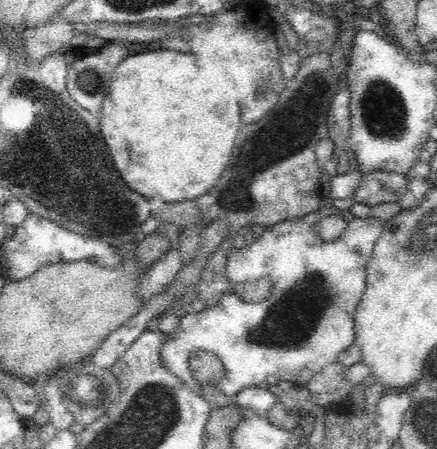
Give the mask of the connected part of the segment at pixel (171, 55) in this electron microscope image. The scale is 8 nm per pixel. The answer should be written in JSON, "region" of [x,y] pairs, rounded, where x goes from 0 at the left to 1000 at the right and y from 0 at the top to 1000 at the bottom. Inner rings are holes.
{"region":[[[403,111],[293,120],[259,158],[238,232],[229,290],[284,405],[330,441],[366,437],[378,450],[446,445],[471,432],[517,374],[535,330],[551,254],[538,183],[490,143]]]}

